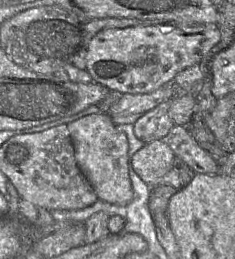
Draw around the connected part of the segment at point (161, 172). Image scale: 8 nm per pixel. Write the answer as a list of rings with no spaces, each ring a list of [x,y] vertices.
[[[163,140],[147,143],[132,157],[134,171],[150,187],[157,186],[167,172],[173,168],[174,151]]]

